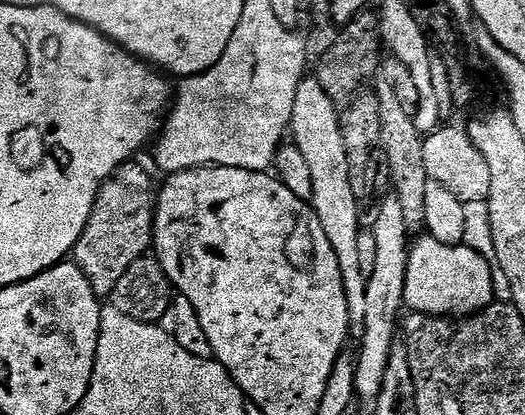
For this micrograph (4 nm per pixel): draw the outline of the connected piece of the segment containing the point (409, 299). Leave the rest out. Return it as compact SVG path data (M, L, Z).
M418 236L409 247L404 306L415 314L433 314L435 318L476 314L495 301L490 265L465 244L440 244L429 236Z

